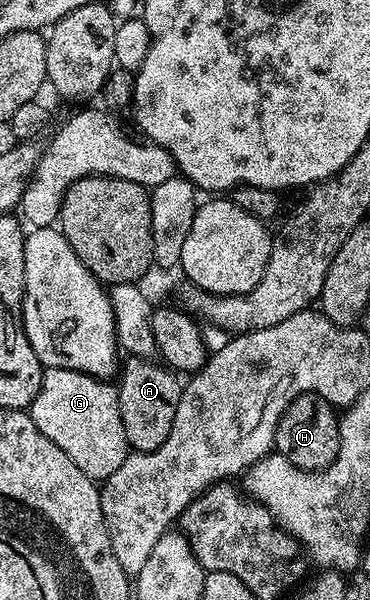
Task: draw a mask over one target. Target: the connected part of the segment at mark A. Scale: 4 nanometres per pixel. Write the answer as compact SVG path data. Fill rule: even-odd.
M135 357L129 358L127 362L128 364L125 367L123 364L119 372L120 383L118 382L116 387L124 442L133 452L153 451L158 449L158 445L162 445L162 441L166 441L166 437L172 431L176 402L180 399L182 383L181 380L176 380L179 378L167 366L159 362Z

